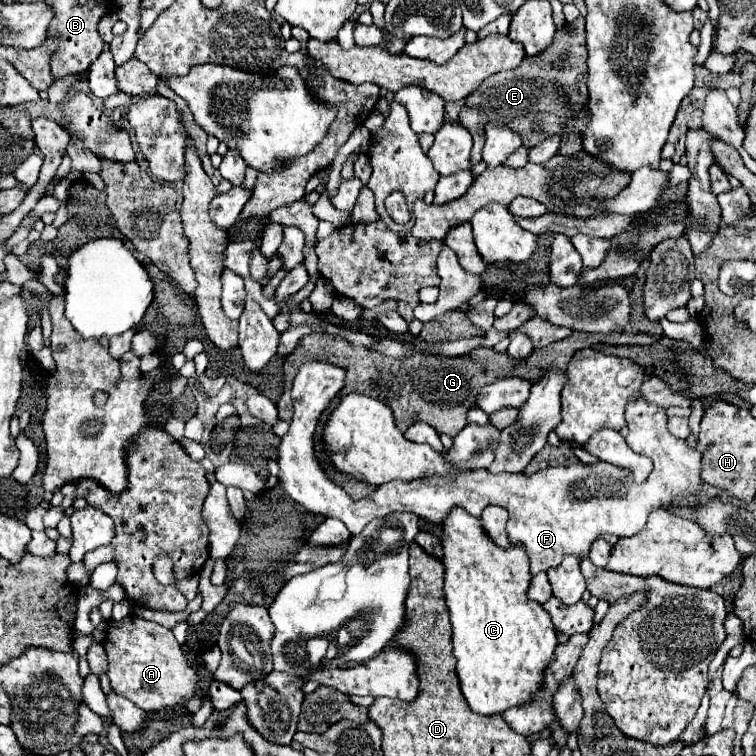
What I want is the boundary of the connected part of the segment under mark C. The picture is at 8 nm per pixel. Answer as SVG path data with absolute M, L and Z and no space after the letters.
M453 507L445 517L441 545L441 561L445 567L443 591L451 617L453 657L457 659L457 677L471 711L479 715L493 715L503 713L507 707L529 701L543 683L543 671L557 647L557 631L553 629L551 617L543 605L527 597L531 573L523 545L511 543L507 549L499 547L483 529L481 519L467 515L463 507Z

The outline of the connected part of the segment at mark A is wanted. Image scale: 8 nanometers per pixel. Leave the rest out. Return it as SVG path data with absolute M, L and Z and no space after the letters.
M135 615L125 617L123 621L113 621L103 643L109 657L109 679L117 695L127 697L143 711L169 709L179 703L185 703L191 713L201 707L201 691L197 687L197 673L183 657L177 639L171 629L161 627L159 623L139 619Z

